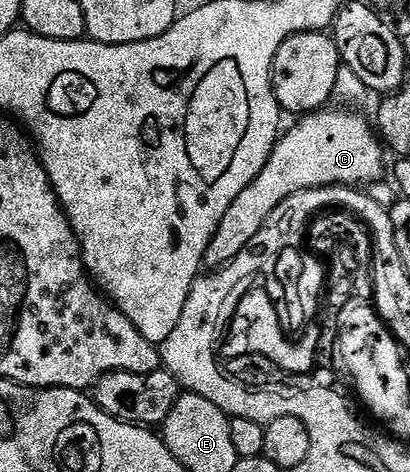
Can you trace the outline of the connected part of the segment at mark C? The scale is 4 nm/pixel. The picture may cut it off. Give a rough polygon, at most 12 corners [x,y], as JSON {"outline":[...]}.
{"outline":[[356,110],[299,117],[222,214],[204,255],[223,268],[269,214],[311,188],[383,181]]}

